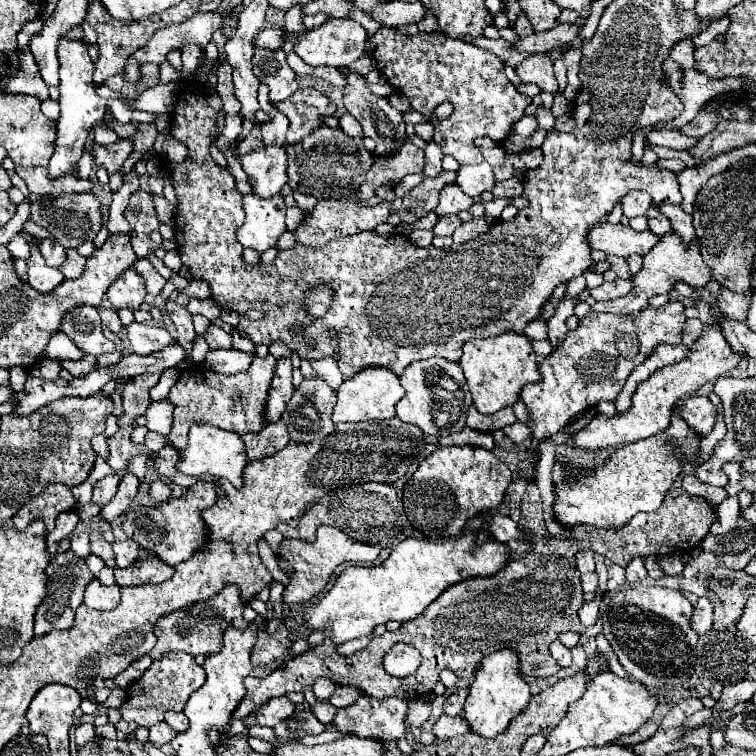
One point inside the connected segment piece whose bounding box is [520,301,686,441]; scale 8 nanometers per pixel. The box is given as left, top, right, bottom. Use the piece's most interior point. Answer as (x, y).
(591, 364)

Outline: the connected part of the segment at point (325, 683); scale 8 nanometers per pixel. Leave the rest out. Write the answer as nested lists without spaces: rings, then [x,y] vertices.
[[[318,677],[314,681],[314,685],[312,685],[312,691],[314,691],[314,695],[318,699],[328,699],[334,689],[336,689],[336,683],[330,681],[330,679],[326,679],[326,677]]]

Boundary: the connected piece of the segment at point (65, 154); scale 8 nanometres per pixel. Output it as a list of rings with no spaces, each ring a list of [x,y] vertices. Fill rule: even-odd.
[[[62,39],[60,45],[60,119],[56,123],[56,149],[48,165],[48,175],[50,179],[58,179],[64,175],[70,175],[72,169],[76,167],[78,159],[82,157],[88,133],[92,131],[94,123],[100,121],[106,113],[106,99],[98,97],[94,83],[92,83],[92,73],[94,73],[94,63],[88,55],[88,47],[78,41],[68,41]]]

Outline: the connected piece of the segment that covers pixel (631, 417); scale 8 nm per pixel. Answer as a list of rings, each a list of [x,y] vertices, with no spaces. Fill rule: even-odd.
[[[714,315],[714,323],[704,325],[702,335],[694,341],[688,355],[680,363],[672,363],[672,365],[666,365],[664,369],[656,369],[646,381],[638,383],[638,387],[632,395],[632,405],[628,411],[616,413],[614,417],[596,415],[586,425],[586,429],[572,435],[566,441],[566,445],[578,447],[584,451],[600,451],[604,447],[614,447],[614,445],[622,445],[622,443],[630,443],[630,441],[638,441],[638,439],[646,439],[650,435],[656,435],[670,425],[670,415],[672,415],[672,407],[674,407],[676,399],[700,389],[708,381],[716,381],[720,375],[738,367],[740,359],[742,359],[742,353],[736,353],[726,343],[722,329],[720,329],[720,323]]]

